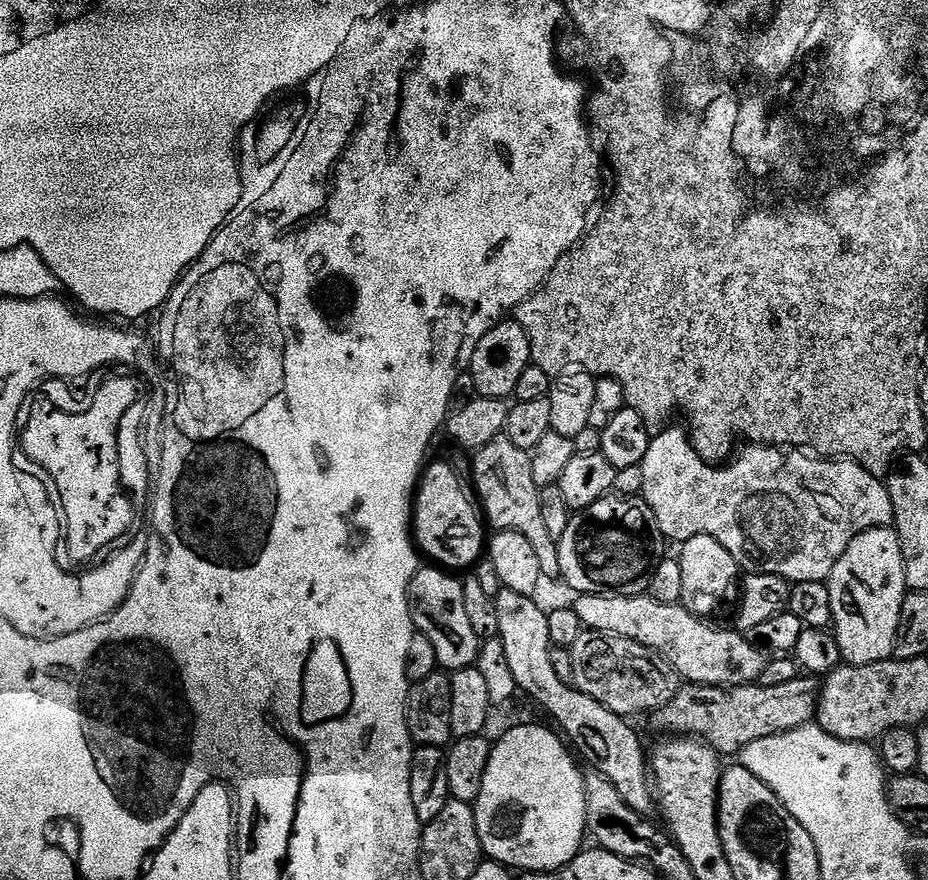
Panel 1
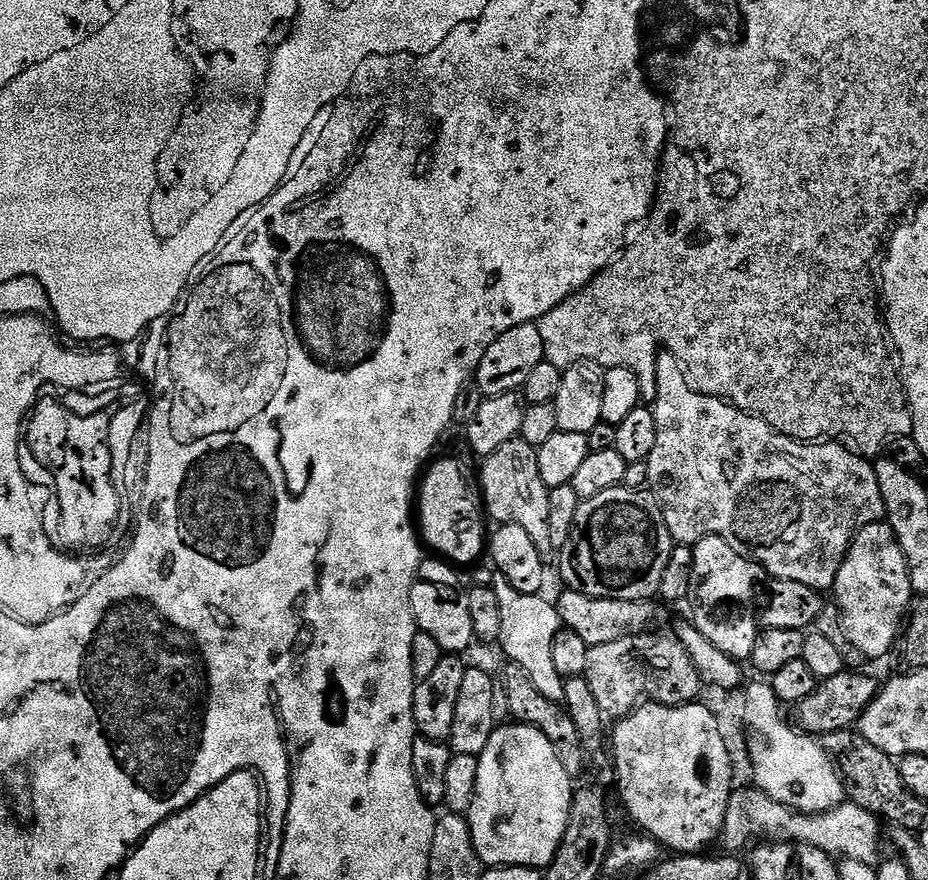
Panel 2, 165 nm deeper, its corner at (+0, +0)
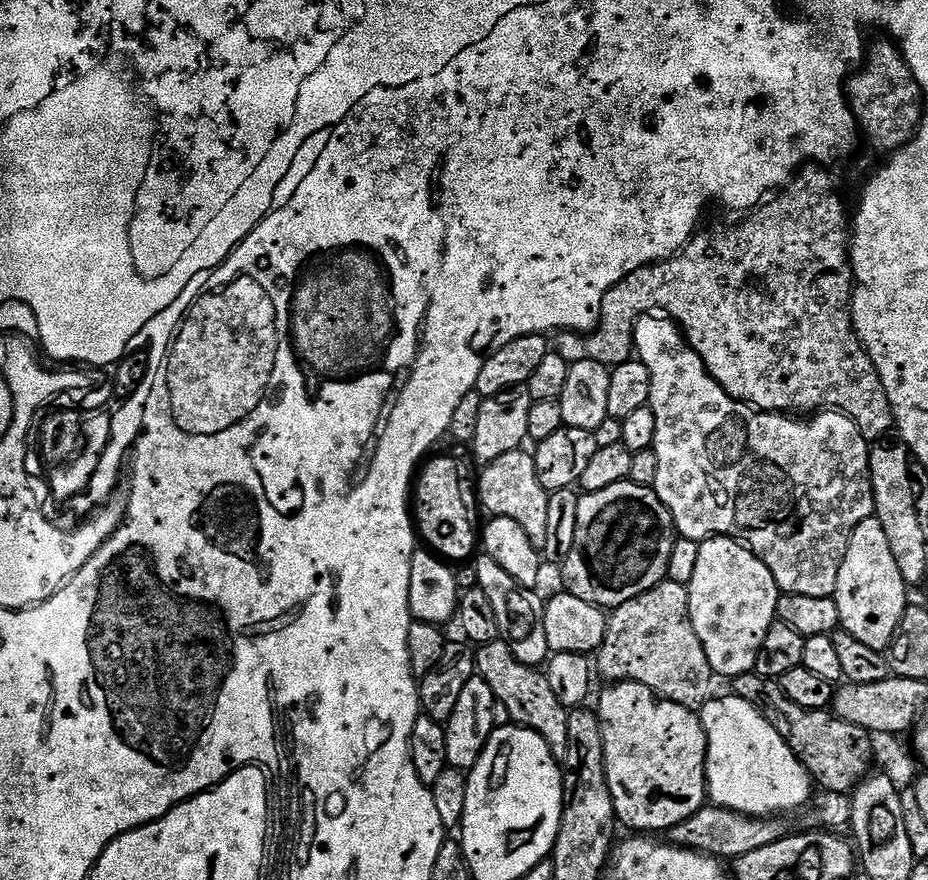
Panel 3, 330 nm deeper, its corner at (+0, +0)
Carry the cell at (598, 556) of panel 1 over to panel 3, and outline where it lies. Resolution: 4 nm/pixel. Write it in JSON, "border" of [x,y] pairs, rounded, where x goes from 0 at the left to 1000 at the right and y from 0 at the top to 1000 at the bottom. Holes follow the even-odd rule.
{"border":[[[676,544],[662,552],[653,552],[653,557],[630,559],[623,570],[623,602],[619,602],[619,625],[614,625],[606,642],[607,667],[619,675],[619,680],[627,680],[627,684],[662,693],[716,663],[720,653],[722,625],[726,625],[728,613],[728,594],[724,592],[722,580],[703,555],[688,552],[682,545]]]}

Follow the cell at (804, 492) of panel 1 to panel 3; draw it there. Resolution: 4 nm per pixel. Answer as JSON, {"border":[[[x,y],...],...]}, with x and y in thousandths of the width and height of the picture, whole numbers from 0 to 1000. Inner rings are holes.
{"border":[[[695,357],[685,365],[685,373],[681,377],[681,389],[683,392],[684,403],[696,416],[696,420],[700,420],[700,452],[698,458],[705,470],[705,502],[703,503],[703,513],[707,515],[709,520],[709,543],[705,551],[705,557],[709,561],[709,566],[722,580],[724,592],[728,594],[730,606],[738,614],[753,614],[755,616],[763,614],[766,609],[784,609],[788,614],[795,614],[798,618],[803,618],[814,632],[821,639],[825,639],[825,643],[830,648],[830,652],[834,652],[834,661],[838,665],[842,674],[845,675],[869,675],[873,680],[890,680],[891,677],[900,678],[901,667],[903,666],[903,648],[907,648],[907,634],[912,634],[912,620],[916,616],[916,607],[920,607],[920,602],[925,598],[925,593],[933,593],[933,589],[942,585],[944,576],[942,575],[942,557],[940,556],[940,540],[935,533],[935,516],[938,513],[938,501],[927,492],[927,485],[911,473],[908,468],[900,466],[889,466],[880,468],[874,474],[872,482],[865,482],[865,476],[850,475],[848,472],[838,468],[820,468],[805,459],[801,455],[792,455],[787,447],[782,444],[776,435],[759,419],[756,407],[752,407],[752,402],[741,391],[741,385],[737,383],[737,378],[733,375],[733,369],[725,366],[723,363],[717,361],[711,357]]]}

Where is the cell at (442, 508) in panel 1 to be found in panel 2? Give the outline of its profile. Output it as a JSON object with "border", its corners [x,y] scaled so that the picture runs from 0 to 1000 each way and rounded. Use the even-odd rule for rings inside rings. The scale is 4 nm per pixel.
{"border":[[[474,523],[463,532],[456,538],[450,550],[450,586],[453,582],[454,600],[452,603],[455,606],[456,617],[460,622],[462,618],[470,626],[467,628],[473,630],[488,642],[512,642],[517,636],[516,632],[520,633],[524,627],[524,586],[519,581],[518,569],[511,555],[509,560],[509,555],[504,551],[504,541],[494,524]]]}

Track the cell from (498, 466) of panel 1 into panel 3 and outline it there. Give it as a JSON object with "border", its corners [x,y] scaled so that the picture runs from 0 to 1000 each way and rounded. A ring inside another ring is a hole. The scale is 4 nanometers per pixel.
{"border":[[[557,511],[550,516],[541,516],[541,520],[532,520],[532,525],[520,528],[517,541],[517,573],[526,581],[527,588],[540,586],[558,593],[571,616],[585,624],[588,620],[588,597],[591,588],[592,559],[580,548],[578,520],[572,513]]]}

